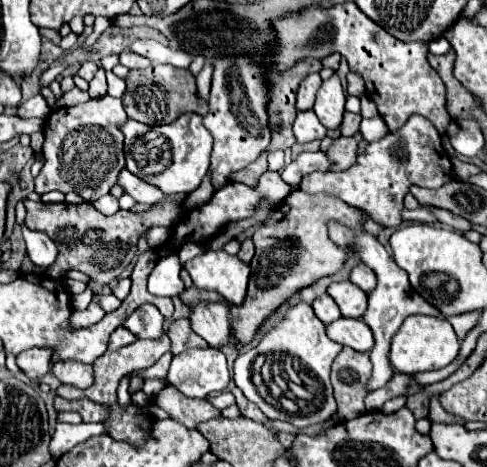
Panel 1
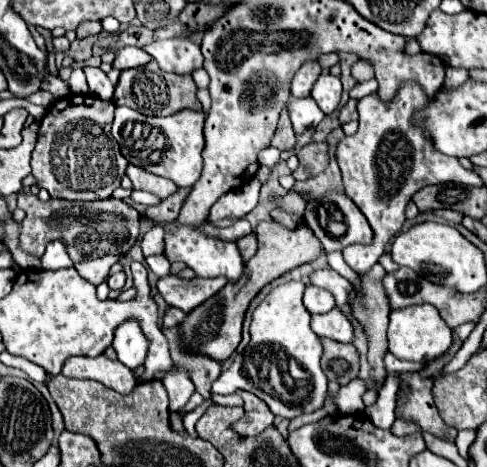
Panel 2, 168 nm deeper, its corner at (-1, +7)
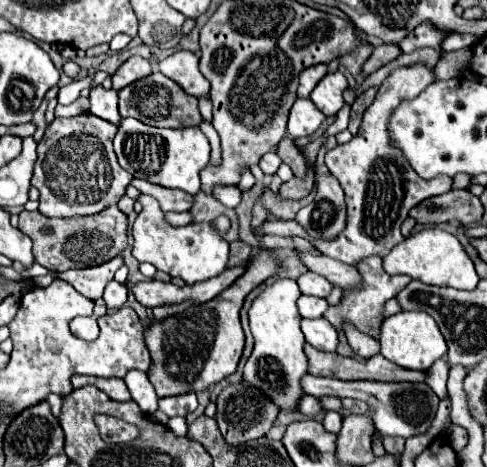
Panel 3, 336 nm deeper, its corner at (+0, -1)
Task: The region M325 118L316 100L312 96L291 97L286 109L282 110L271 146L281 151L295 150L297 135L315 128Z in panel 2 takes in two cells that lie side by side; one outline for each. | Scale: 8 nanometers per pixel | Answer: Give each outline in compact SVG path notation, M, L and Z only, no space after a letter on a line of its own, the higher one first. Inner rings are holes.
M311 95L304 98L291 97L286 109L288 109L290 122L296 135L315 130L325 118L324 112Z
M288 109L282 110L274 137L272 137L270 144L281 151L295 150L297 135L294 133L292 123L290 122Z

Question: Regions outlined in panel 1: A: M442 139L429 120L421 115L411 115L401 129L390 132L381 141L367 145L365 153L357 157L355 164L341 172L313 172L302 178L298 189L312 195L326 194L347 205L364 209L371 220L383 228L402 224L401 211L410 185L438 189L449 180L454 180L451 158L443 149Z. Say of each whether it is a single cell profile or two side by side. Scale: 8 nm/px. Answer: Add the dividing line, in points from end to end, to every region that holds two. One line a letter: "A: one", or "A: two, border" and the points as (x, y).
A: one

